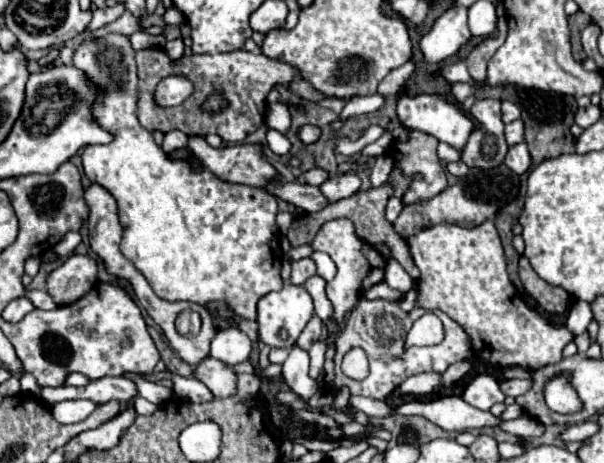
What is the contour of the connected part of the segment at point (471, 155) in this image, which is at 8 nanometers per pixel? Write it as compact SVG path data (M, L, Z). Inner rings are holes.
M476 100L470 108L474 130L462 150L462 162L470 168L494 168L504 160L508 144L504 140L504 122L500 118L500 100Z

